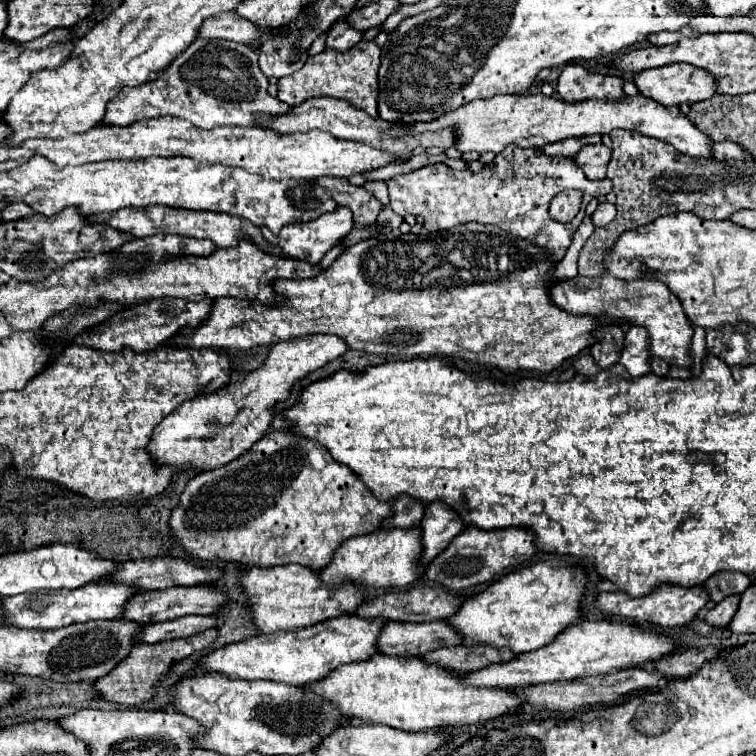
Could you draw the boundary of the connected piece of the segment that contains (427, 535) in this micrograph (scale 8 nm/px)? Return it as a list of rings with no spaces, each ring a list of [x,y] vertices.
[[[442,503],[426,505],[426,513],[420,521],[422,529],[422,555],[418,559],[420,567],[428,567],[428,563],[440,555],[450,539],[458,535],[464,527],[458,523],[458,515],[450,511],[450,507],[442,507]]]

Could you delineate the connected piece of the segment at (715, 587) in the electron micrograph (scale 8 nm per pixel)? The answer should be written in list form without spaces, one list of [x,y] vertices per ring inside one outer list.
[[[716,573],[712,577],[712,591],[710,591],[710,583],[704,583],[702,587],[710,593],[710,599],[714,603],[720,603],[726,595],[730,593],[744,593],[748,589],[750,577],[742,575],[742,573]]]

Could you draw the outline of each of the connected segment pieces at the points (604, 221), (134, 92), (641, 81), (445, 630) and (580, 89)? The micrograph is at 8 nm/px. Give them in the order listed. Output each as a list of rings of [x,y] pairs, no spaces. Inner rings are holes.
[[[602,201],[598,205],[598,209],[592,213],[592,223],[594,223],[594,227],[604,227],[614,219],[614,215],[616,215],[616,207],[608,201]]]
[[[198,37],[154,81],[140,87],[124,87],[118,99],[106,107],[106,125],[130,125],[148,117],[174,115],[202,129],[220,125],[258,127],[256,113],[278,117],[288,111],[286,103],[268,95],[268,79],[258,67],[256,49],[236,41]]]
[[[674,63],[674,65],[662,65],[662,67],[656,67],[656,69],[640,71],[634,77],[634,83],[638,85],[642,95],[652,97],[654,101],[658,101],[662,105],[682,105],[682,103],[694,105],[694,103],[710,99],[712,95],[718,93],[716,77],[710,75],[710,71],[692,67],[688,63]]]
[[[386,621],[378,635],[376,647],[378,653],[384,655],[414,657],[456,643],[460,643],[460,635],[456,635],[444,621],[430,621],[430,623]]]
[[[570,63],[562,70],[556,91],[566,103],[578,103],[586,99],[620,101],[622,97],[626,97],[622,87],[624,87],[622,77],[592,73],[582,65]]]

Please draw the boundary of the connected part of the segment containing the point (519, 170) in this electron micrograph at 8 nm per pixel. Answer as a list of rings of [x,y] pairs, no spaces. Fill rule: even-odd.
[[[506,147],[506,151],[498,153],[480,173],[456,171],[444,163],[432,163],[408,175],[396,175],[388,181],[390,207],[400,217],[422,215],[428,231],[452,229],[470,221],[492,223],[516,237],[522,237],[524,241],[536,243],[536,247],[544,249],[552,263],[562,261],[574,231],[586,216],[584,209],[580,209],[570,223],[554,223],[550,219],[548,205],[552,197],[564,189],[583,191],[582,208],[585,208],[594,197],[610,193],[612,183],[610,179],[590,181],[570,157],[548,157],[538,149],[522,151],[520,147]]]

